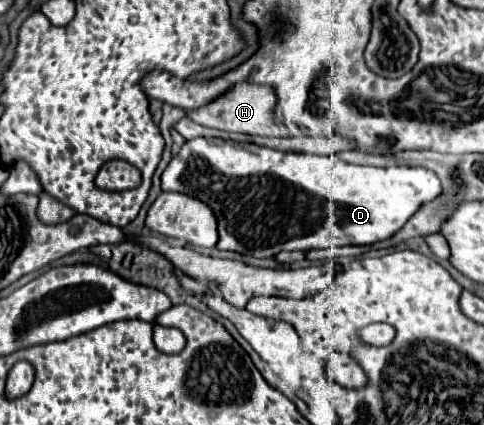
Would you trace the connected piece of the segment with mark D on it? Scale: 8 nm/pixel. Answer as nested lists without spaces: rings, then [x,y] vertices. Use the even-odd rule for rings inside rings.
[[[190,139],[182,145],[180,153],[176,157],[172,157],[172,161],[168,163],[168,167],[162,173],[162,191],[178,191],[178,193],[186,193],[186,195],[194,195],[200,201],[208,203],[216,217],[218,217],[218,233],[220,239],[216,243],[218,249],[226,249],[226,251],[238,251],[244,255],[254,255],[254,257],[274,257],[280,251],[294,251],[294,249],[302,249],[302,251],[310,251],[310,249],[328,249],[328,247],[344,247],[344,245],[370,245],[382,239],[392,237],[402,225],[404,221],[408,221],[422,205],[438,199],[442,195],[442,183],[440,179],[430,171],[430,169],[422,169],[422,167],[370,167],[370,165],[352,165],[342,161],[340,157],[320,157],[320,155],[306,155],[306,153],[292,153],[292,151],[276,151],[270,147],[258,147],[252,143],[236,143],[236,141],[226,141],[226,139]]]

